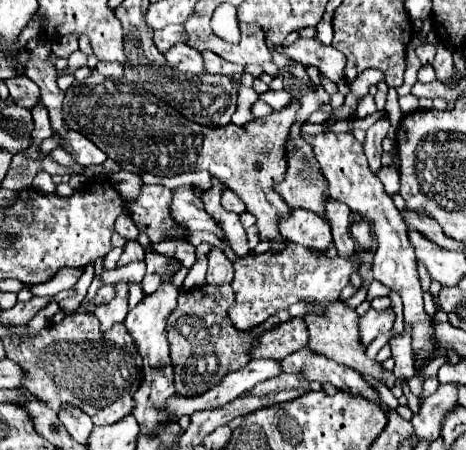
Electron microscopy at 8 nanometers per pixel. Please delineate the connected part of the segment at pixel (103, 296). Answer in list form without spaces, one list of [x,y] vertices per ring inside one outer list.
[[[103,285],[103,287],[101,287],[97,293],[95,293],[95,299],[93,299],[93,303],[95,303],[95,305],[109,303],[113,297],[115,297],[115,289],[113,289],[113,285]]]

